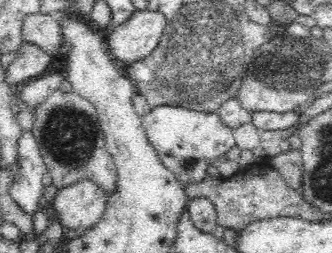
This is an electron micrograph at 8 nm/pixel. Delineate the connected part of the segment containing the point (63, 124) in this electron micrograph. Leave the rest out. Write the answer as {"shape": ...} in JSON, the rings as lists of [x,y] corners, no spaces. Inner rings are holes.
{"shape":[[[58,88],[34,109],[35,121],[31,132],[57,190],[82,180],[91,180],[107,196],[112,196],[116,192],[118,171],[112,155],[107,151],[95,106],[74,92],[64,92]]]}

